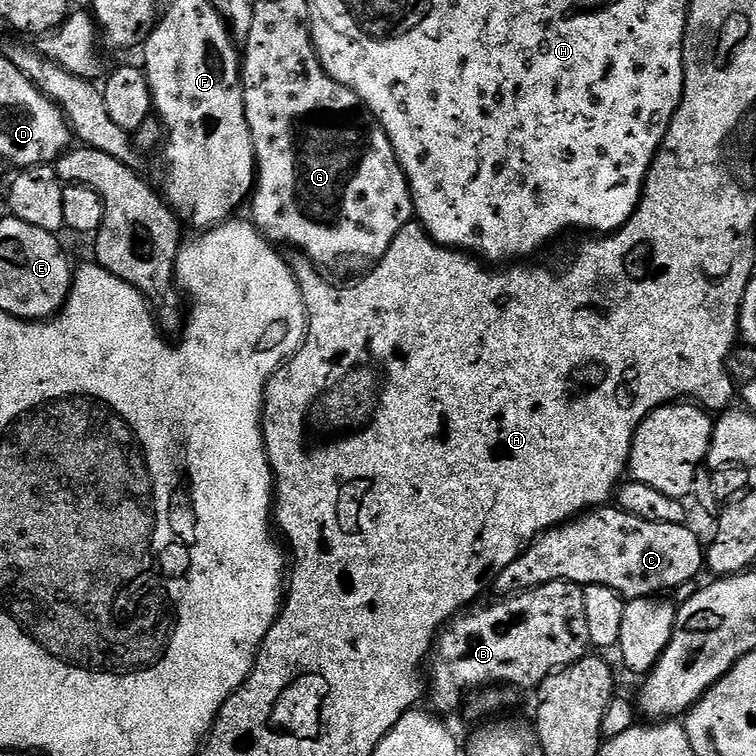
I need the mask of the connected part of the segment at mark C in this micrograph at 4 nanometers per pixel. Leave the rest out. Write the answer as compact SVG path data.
M619 506L594 508L536 537L517 560L495 577L494 588L496 584L500 594L519 594L555 580L569 580L581 586L605 584L623 596L625 601L659 597L666 594L662 592L690 583L699 574L700 568L702 572L705 567L705 545L700 545L699 538L690 529L688 524L646 522L642 518L634 518L634 514L626 514Z

